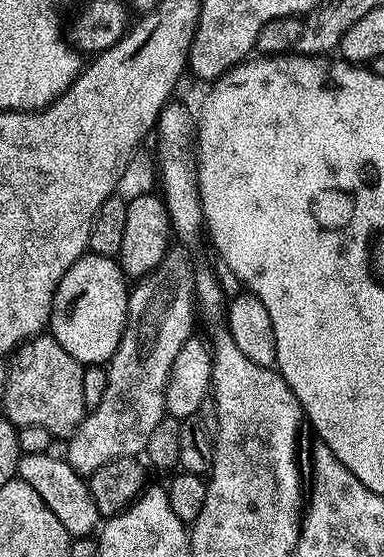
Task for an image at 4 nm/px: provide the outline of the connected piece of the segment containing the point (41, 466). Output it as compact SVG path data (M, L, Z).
M49 452L27 453L19 457L18 477L36 487L48 511L52 511L52 515L64 523L64 531L68 531L71 538L91 536L99 528L100 514L90 494L87 478L76 472L61 456L54 456L53 452Z

